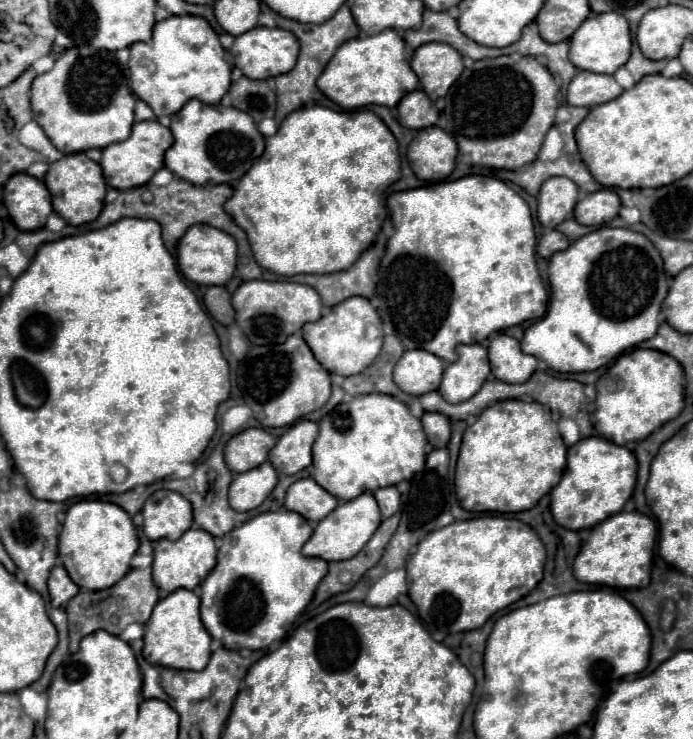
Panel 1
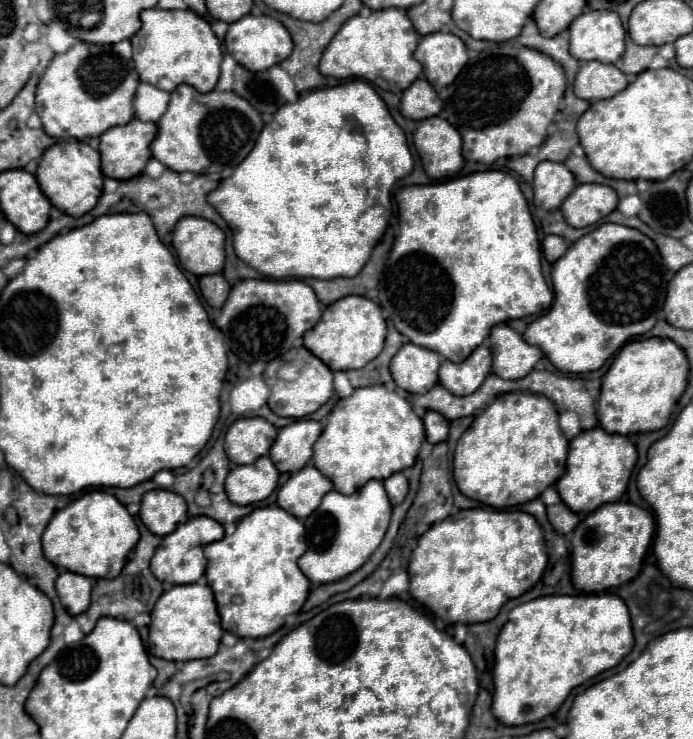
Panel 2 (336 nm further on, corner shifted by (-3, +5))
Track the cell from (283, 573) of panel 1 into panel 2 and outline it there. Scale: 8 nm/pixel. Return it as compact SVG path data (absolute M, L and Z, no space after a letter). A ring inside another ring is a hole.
M257 507L237 523L237 531L233 535L225 535L215 543L205 545L205 557L207 557L205 577L215 595L221 627L241 639L267 637L275 633L285 623L287 615L297 613L303 607L309 595L311 583L297 567L297 559L305 551L307 551L307 545L305 545L303 523L279 507Z

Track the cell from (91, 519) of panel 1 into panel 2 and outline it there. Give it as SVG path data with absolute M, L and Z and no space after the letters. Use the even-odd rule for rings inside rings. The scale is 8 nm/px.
M91 491L75 499L53 515L42 535L42 548L47 561L55 567L85 577L117 577L129 551L139 541L139 529L125 505L105 491Z

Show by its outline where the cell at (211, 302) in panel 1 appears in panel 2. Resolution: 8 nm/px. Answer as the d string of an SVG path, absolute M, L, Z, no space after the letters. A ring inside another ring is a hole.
M221 273L215 275L203 275L199 279L199 291L203 295L203 299L211 305L211 307L221 307L231 291L231 285L227 283L227 279Z

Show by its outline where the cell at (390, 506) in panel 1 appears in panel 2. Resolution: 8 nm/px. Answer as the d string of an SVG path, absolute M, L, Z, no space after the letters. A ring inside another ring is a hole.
M393 473L393 475L387 477L383 483L385 483L385 489L387 489L387 495L389 495L391 503L393 503L393 505L399 505L399 503L405 499L407 489L409 489L405 475L403 475L403 473Z

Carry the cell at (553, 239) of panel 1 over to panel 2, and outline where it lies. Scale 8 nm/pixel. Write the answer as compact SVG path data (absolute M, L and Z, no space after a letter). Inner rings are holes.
M547 235L543 239L543 255L549 263L555 263L567 251L567 241L559 235Z

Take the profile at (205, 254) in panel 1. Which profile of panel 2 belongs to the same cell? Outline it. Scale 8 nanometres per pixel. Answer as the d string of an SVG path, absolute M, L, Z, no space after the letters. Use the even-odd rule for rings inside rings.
M181 217L173 229L173 247L181 267L193 275L211 275L223 269L225 235L203 217Z

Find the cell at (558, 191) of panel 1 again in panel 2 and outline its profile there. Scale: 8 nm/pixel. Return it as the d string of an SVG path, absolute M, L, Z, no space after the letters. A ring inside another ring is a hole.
M541 161L535 167L535 177L533 177L533 191L535 199L533 203L541 209L557 209L567 193L575 189L577 181L573 173L563 165L555 161Z

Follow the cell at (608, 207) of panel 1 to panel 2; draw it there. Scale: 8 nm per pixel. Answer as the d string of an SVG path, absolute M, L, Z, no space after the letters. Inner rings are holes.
M583 183L563 201L561 213L571 227L589 227L607 217L619 203L617 193L607 185Z

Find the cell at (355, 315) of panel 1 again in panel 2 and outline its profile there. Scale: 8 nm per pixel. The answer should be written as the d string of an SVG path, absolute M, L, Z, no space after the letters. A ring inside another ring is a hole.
M349 295L331 303L323 311L315 329L303 335L303 345L315 357L319 357L331 371L365 367L371 359L375 359L381 353L383 341L385 341L385 319L381 315L381 307L375 301L357 295Z

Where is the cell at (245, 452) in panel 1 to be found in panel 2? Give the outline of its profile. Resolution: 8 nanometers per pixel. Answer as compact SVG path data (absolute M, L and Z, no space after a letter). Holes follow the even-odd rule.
M241 417L225 433L225 453L235 465L249 465L269 453L277 429L263 417Z

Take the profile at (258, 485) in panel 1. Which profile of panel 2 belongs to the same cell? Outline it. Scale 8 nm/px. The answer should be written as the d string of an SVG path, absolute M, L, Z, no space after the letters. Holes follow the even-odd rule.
M265 455L251 465L235 467L225 479L225 489L231 501L235 501L237 505L251 505L267 499L277 487L277 481L279 471Z

